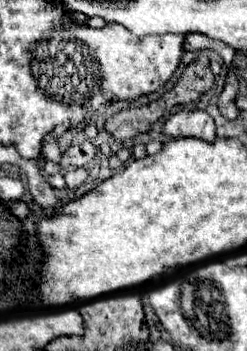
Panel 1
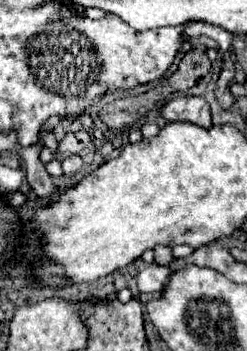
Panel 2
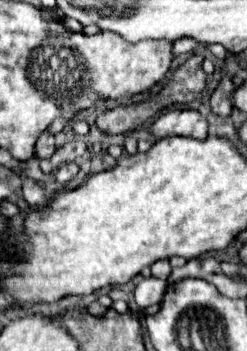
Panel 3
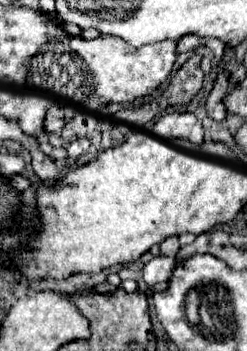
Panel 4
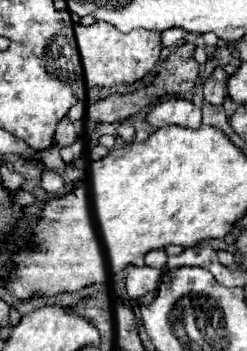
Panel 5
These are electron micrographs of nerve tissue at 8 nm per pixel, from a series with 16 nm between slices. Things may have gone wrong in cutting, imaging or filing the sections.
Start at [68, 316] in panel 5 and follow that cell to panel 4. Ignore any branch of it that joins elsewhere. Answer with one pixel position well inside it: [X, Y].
[35, 327]

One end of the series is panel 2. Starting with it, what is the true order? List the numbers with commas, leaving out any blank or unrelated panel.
2, 1, 4, 3, 5

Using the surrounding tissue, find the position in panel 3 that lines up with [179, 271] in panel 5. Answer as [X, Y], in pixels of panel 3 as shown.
[183, 282]

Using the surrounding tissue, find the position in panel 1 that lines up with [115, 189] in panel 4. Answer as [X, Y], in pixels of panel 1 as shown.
[115, 216]

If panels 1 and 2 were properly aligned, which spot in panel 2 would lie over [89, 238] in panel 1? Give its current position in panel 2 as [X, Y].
[87, 222]

